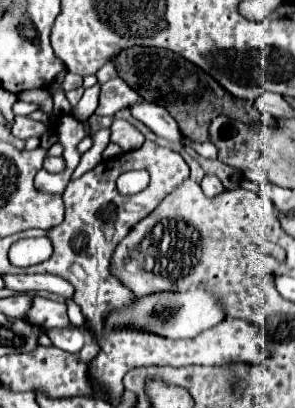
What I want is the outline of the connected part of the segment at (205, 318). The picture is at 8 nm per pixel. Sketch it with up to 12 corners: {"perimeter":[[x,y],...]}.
{"perimeter":[[203,287],[139,297],[111,313],[111,327],[137,325],[185,339],[225,319]]}

